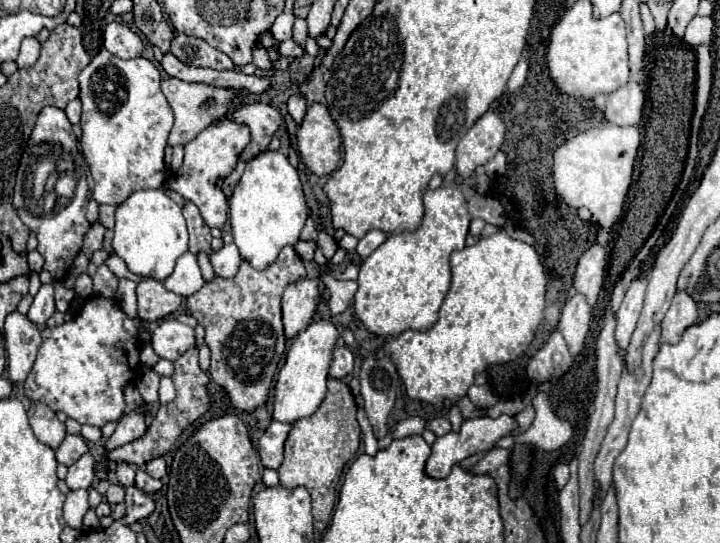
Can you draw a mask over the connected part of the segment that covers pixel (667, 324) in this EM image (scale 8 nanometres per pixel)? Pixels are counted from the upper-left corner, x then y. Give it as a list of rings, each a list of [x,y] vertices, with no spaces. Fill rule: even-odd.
[[[676,292],[670,310],[666,312],[662,320],[662,336],[660,344],[676,344],[680,340],[680,334],[688,326],[694,326],[698,322],[698,312],[696,312],[696,302],[686,294],[686,292]]]

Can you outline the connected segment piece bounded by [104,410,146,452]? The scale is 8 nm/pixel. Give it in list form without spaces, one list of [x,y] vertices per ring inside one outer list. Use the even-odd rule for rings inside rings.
[[[136,410],[136,412],[132,412],[132,414],[126,414],[126,416],[120,418],[116,432],[106,440],[104,448],[106,448],[106,452],[110,452],[110,450],[114,450],[114,448],[120,448],[122,444],[128,444],[128,442],[140,438],[144,432],[146,432],[144,412]]]

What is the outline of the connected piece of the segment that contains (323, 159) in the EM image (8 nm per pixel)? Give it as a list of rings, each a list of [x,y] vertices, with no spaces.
[[[312,104],[298,128],[298,152],[304,166],[318,174],[328,176],[340,162],[340,134],[330,112],[322,104]]]

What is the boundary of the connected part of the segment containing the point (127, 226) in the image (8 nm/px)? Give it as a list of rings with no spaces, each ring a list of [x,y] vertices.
[[[138,190],[116,210],[114,228],[114,252],[126,262],[128,270],[142,278],[166,280],[176,260],[188,252],[188,232],[182,216],[182,208],[158,190]]]

